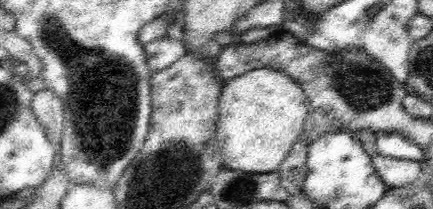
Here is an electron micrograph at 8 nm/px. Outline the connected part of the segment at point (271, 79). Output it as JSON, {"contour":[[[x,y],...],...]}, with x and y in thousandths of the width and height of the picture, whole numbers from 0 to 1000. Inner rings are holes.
{"contour":[[[619,316],[517,397],[506,464],[499,670],[522,804],[566,828],[640,818],[697,656],[714,474],[686,388]]]}

